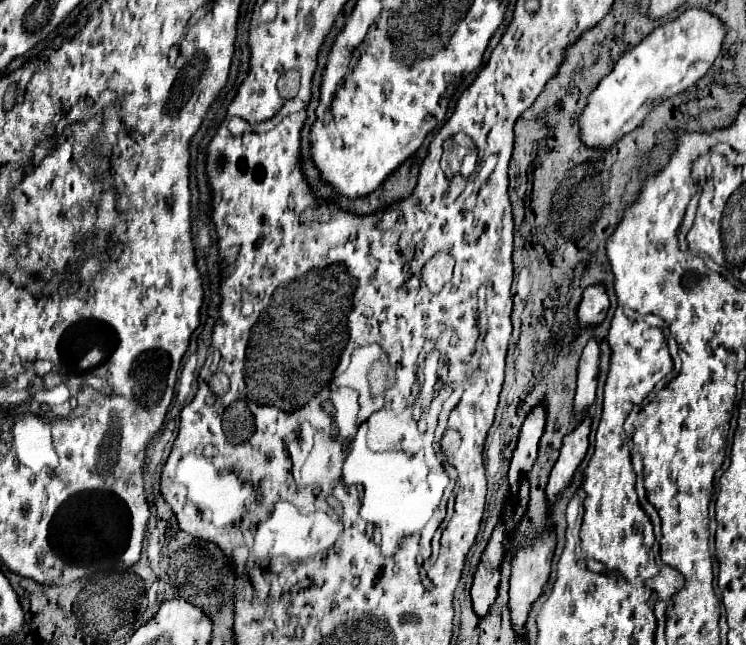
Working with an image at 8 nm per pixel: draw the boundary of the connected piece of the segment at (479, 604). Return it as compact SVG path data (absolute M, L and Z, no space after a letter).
M499 522L481 556L481 562L477 566L473 586L471 586L473 610L479 618L485 618L489 614L489 608L497 600L497 590L499 590L499 580L501 580L503 540L505 540L505 526L503 522Z

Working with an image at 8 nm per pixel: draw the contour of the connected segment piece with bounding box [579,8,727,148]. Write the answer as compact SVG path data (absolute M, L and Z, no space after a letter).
M689 8L675 20L657 26L643 42L617 60L615 68L589 96L579 120L583 142L591 148L609 148L621 136L635 130L655 106L653 102L663 102L685 92L711 70L721 54L725 36L727 28L723 20L703 8Z

